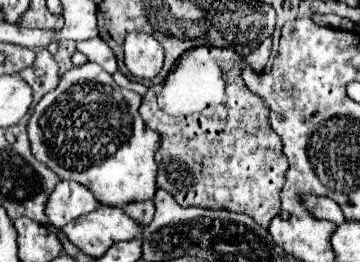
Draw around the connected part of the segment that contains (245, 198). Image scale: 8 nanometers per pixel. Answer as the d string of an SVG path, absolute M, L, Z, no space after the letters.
M272 38L264 40L252 54L248 54L246 58L244 56L238 56L236 52L232 50L226 50L226 48L214 48L214 46L200 46L200 48L192 48L192 50L186 50L178 60L176 64L172 66L172 70L168 72L168 76L164 78L162 84L158 86L152 86L148 88L144 100L142 100L142 106L140 106L140 114L146 122L148 128L156 130L162 138L162 146L156 154L156 162L158 162L158 188L164 188L166 192L170 192L174 196L174 200L180 204L180 206L202 206L202 208L226 208L226 210L232 210L232 212L242 212L242 214L248 214L250 218L254 218L258 224L262 224L264 228L268 228L270 220L278 214L278 208L280 208L280 190L284 188L284 178L286 178L286 168L288 168L288 160L282 152L282 142L278 138L278 134L270 128L268 124L268 108L264 106L264 102L254 96L242 82L240 78L240 70L244 64L250 64L256 72L264 70L266 62L268 62L268 56L270 56L270 50L272 50Z

